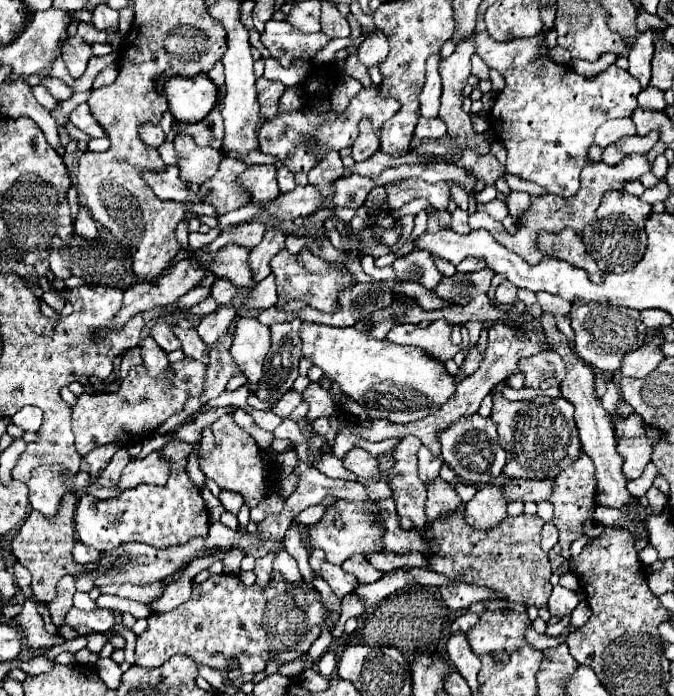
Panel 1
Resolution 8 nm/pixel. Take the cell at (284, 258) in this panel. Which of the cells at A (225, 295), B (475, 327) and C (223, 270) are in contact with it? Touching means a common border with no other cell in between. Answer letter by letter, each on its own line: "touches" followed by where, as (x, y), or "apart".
A: apart
B: apart
C: apart

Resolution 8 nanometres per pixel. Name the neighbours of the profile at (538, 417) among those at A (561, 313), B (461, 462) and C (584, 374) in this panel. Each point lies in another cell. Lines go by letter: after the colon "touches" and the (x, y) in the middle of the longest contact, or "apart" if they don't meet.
A: apart
B: touches (500, 442)
C: touches (574, 420)

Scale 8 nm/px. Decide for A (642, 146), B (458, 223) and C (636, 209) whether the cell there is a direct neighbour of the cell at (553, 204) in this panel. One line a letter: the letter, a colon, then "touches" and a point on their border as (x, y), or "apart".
A: touches (634, 153)
B: touches (468, 221)
C: touches (597, 209)

